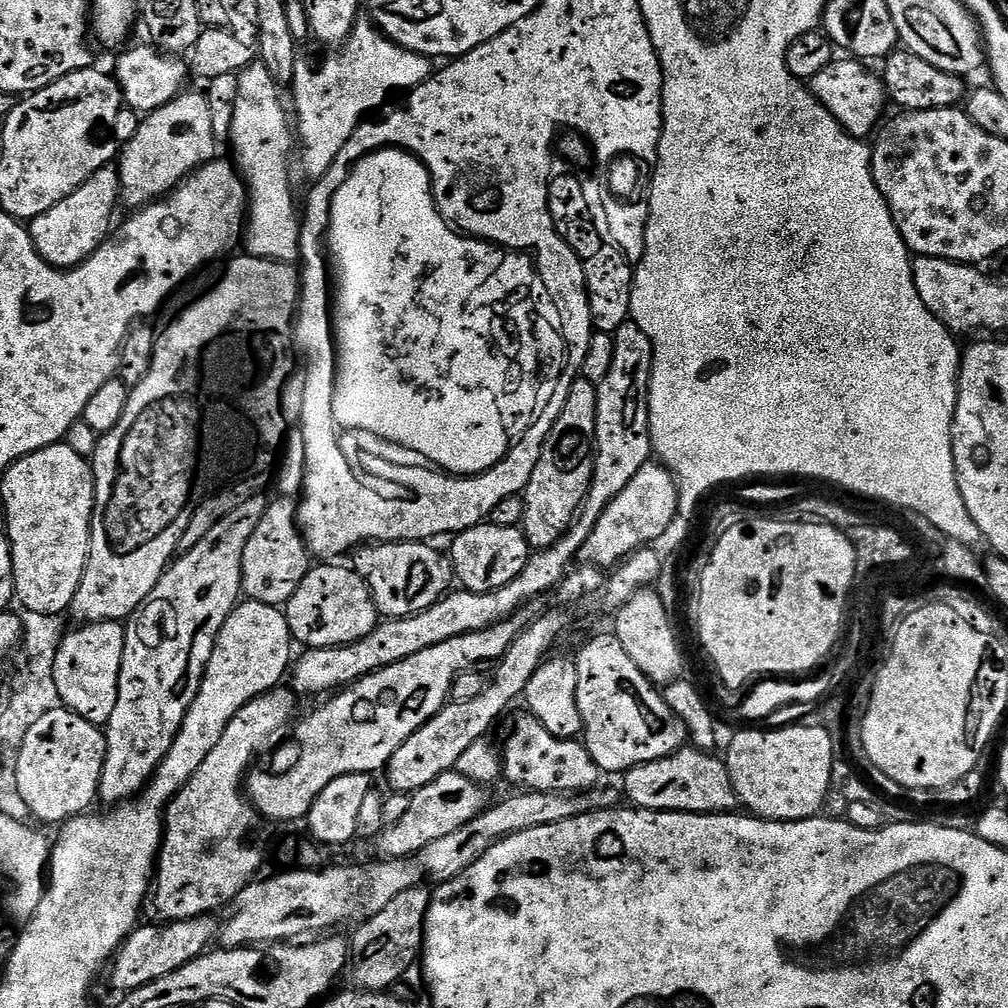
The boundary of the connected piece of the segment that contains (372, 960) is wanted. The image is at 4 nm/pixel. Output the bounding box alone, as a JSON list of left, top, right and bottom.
[348,886,431,991]

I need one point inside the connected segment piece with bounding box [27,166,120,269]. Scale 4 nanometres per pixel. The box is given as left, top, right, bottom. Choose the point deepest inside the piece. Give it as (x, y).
(73, 230)

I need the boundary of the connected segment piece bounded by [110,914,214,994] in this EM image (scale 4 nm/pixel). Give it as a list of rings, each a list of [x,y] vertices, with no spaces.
[[[211,915],[194,916],[189,920],[173,920],[157,926],[155,923],[145,923],[128,935],[128,939],[120,945],[111,961],[112,984],[117,993],[133,992],[138,986],[146,986],[166,974],[174,974],[186,962],[204,955],[208,944],[214,940],[214,924],[212,928]]]

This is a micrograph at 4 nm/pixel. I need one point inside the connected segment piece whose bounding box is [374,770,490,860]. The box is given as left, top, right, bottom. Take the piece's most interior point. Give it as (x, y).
(440, 807)

